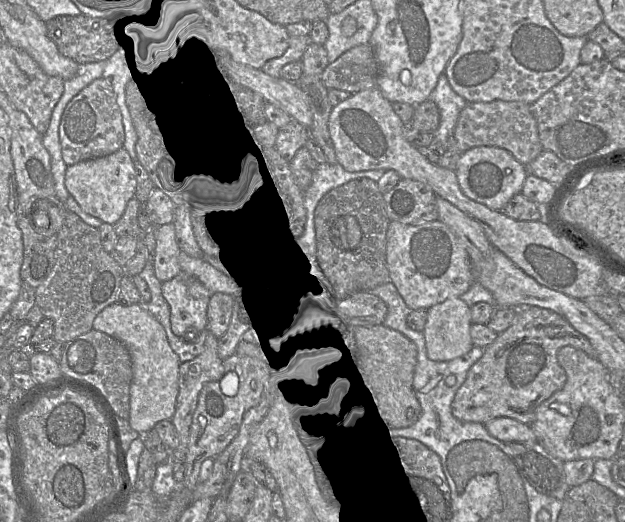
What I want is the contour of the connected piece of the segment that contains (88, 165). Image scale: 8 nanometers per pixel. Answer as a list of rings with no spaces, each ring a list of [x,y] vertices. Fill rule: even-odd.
[[[121,148],[105,156],[83,160],[69,165],[66,187],[84,211],[102,222],[115,224],[124,214],[137,187],[137,154]]]

